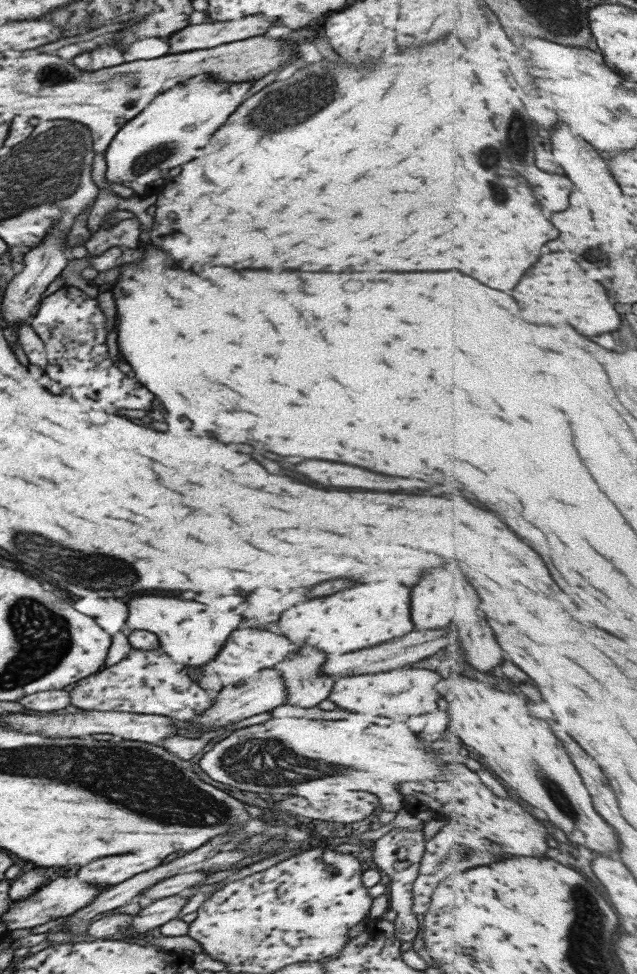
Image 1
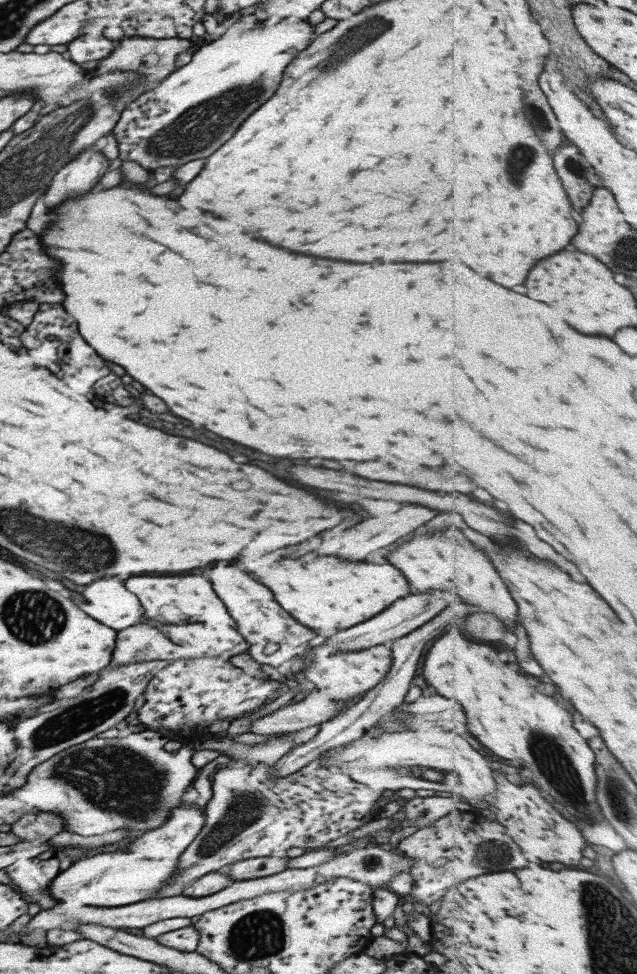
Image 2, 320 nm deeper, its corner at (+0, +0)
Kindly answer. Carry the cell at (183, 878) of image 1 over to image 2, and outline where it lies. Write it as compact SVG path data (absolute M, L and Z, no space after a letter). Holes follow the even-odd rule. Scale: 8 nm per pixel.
M270 855L268 857L248 858L219 869L219 872L229 875L231 881L263 878L283 872L286 869L287 859L287 857L277 858Z

